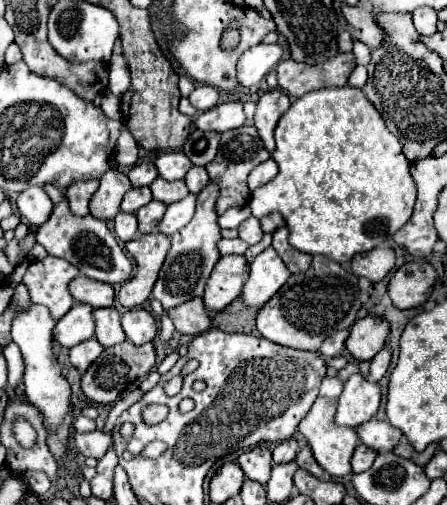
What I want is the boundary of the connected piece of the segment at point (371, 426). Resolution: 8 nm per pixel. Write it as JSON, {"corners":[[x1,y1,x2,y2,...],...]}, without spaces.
{"corners":[[370,420,362,426,358,426,356,432,358,432,360,442,376,452,392,450,398,444,398,440,402,438,400,430,396,430,388,422,380,422,380,420]]}

